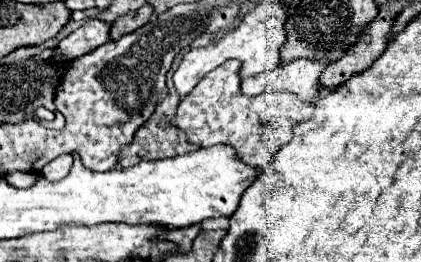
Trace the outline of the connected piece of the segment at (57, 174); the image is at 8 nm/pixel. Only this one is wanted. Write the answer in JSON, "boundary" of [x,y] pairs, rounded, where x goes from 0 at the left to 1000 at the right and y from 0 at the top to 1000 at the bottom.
{"boundary":[[[152,588],[152,595],[138,595],[133,611],[114,618],[105,641],[100,641],[100,664],[114,679],[114,687],[147,687],[171,641],[171,595],[166,588]]]}

